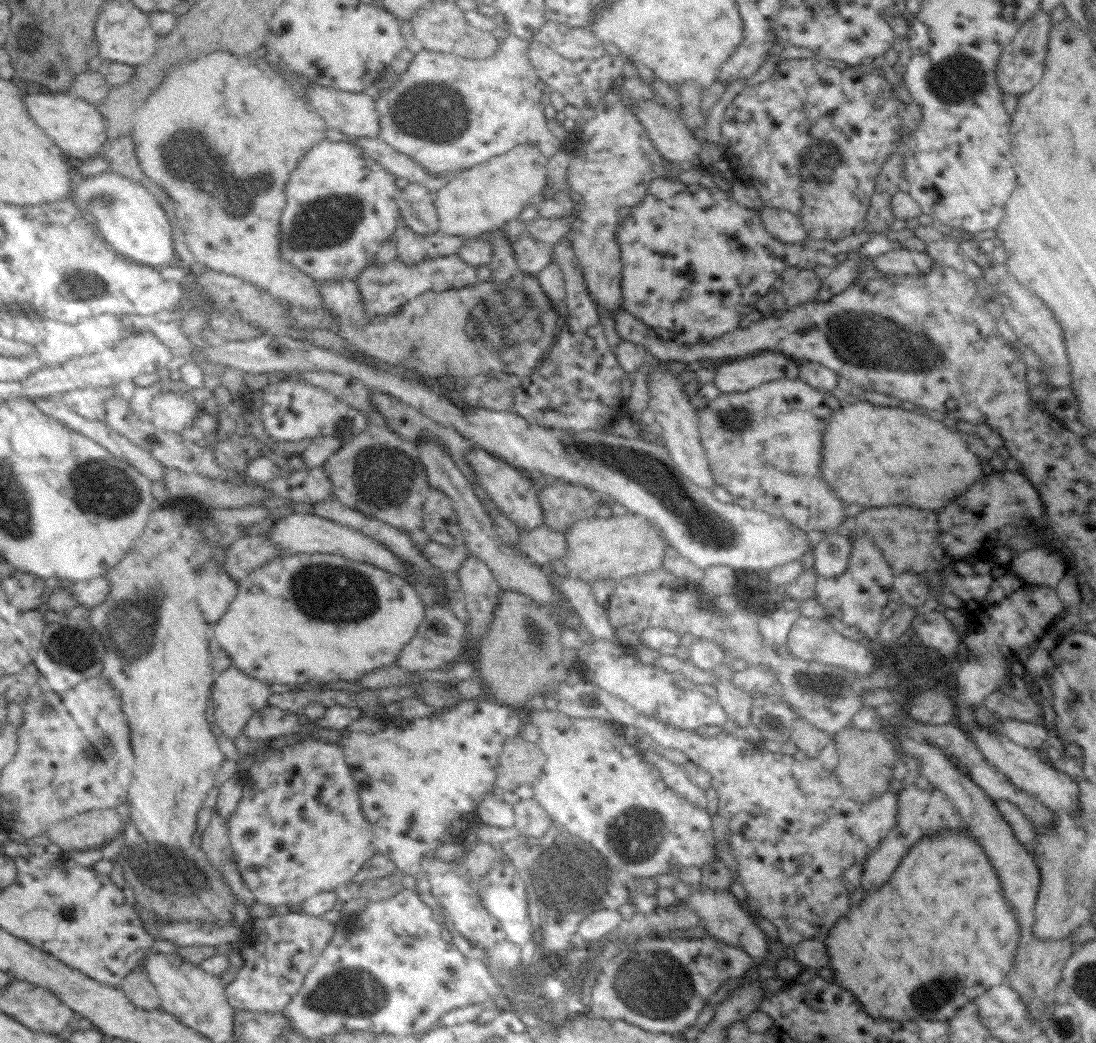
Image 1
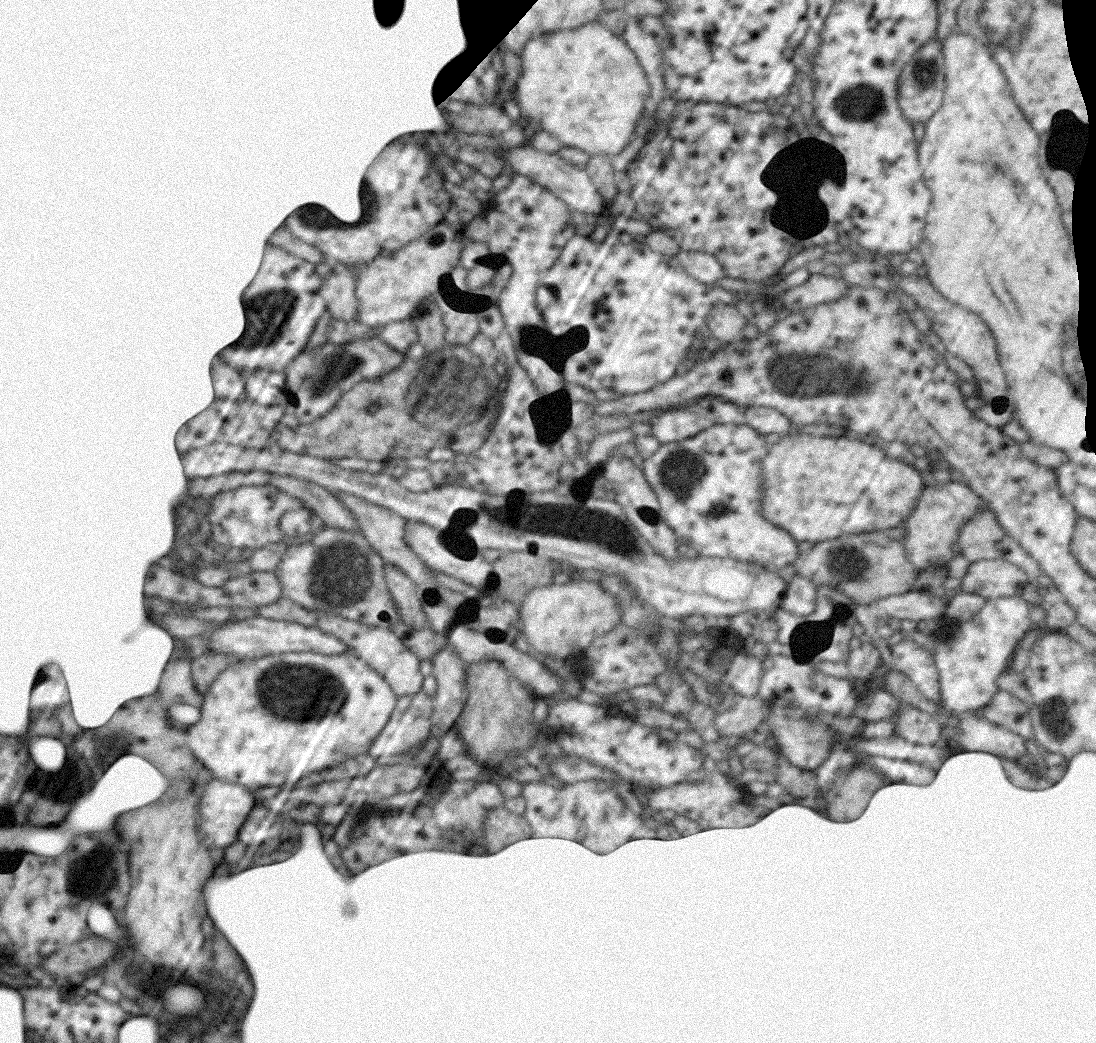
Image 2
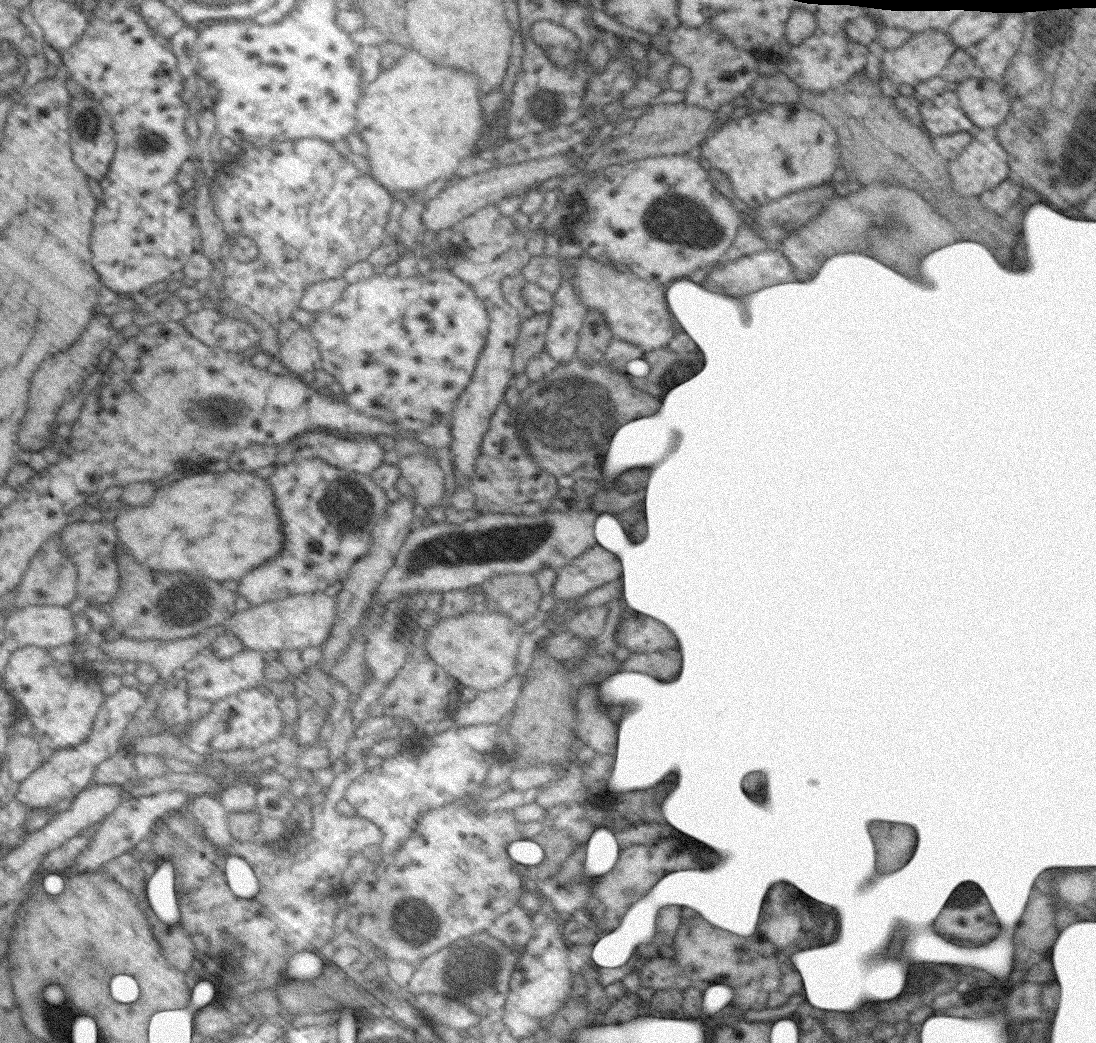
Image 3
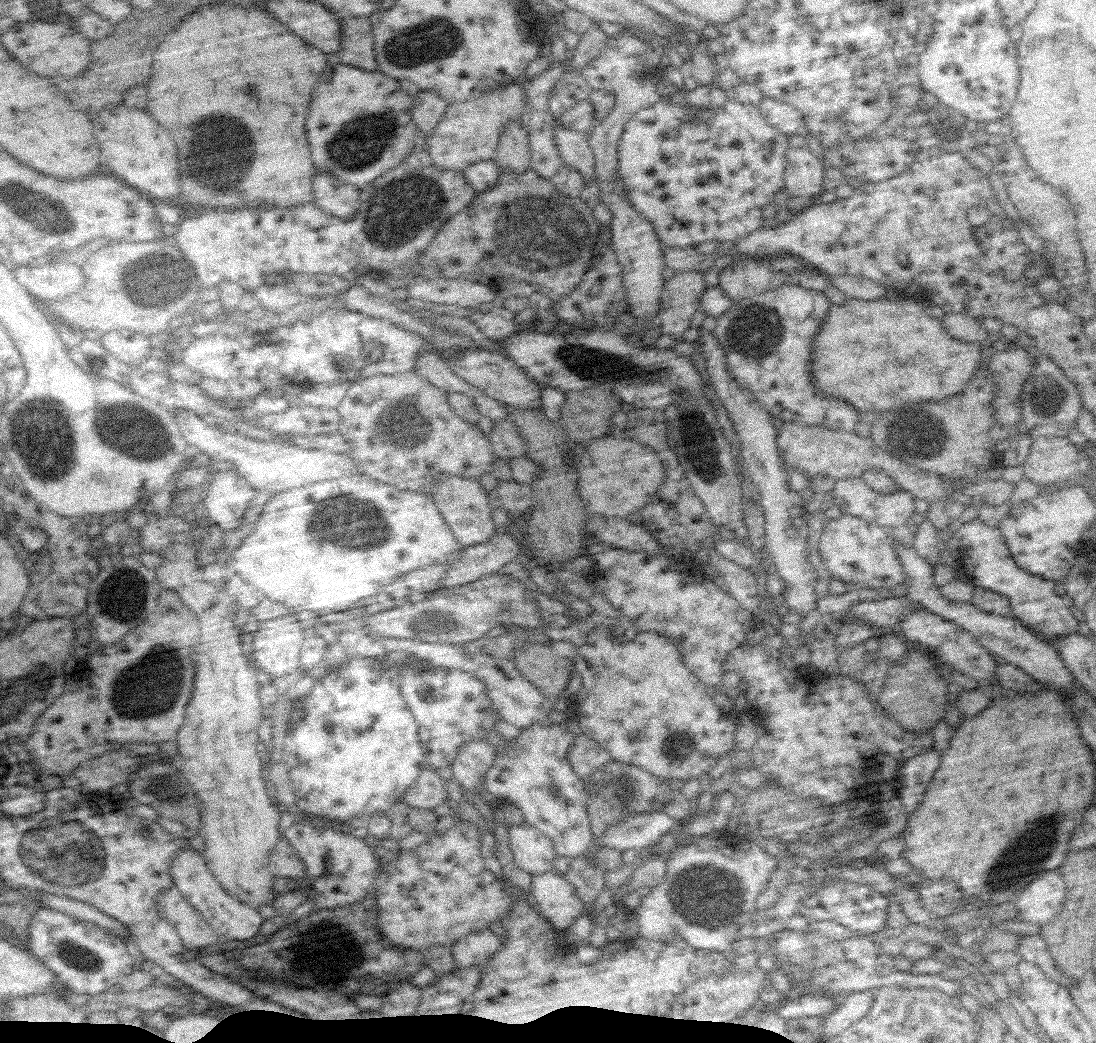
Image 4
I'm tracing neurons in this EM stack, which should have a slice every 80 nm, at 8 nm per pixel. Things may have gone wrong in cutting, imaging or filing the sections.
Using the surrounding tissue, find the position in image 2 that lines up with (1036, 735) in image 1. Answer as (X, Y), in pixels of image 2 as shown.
(1023, 743)

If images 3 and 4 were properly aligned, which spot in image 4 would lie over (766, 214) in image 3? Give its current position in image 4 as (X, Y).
(348, 28)

